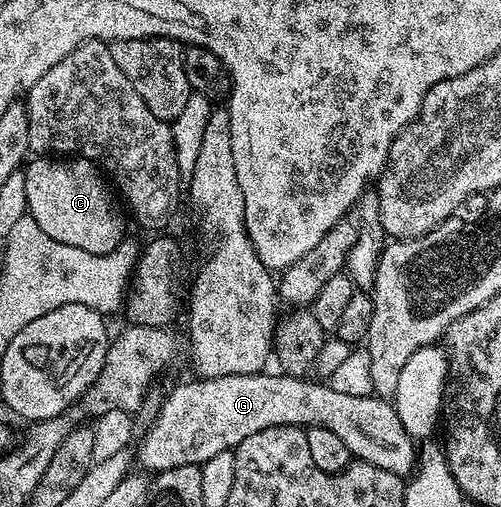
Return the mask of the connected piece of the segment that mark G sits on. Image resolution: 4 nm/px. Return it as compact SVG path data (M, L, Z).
M220 376L219 378L192 378L186 384L177 384L169 392L169 397L161 404L149 433L141 440L141 449L136 449L135 456L149 474L163 470L171 470L175 466L188 464L203 465L207 458L215 458L220 452L232 452L251 434L259 434L259 430L267 430L271 426L313 425L331 430L339 436L343 446L358 460L366 460L369 464L379 466L383 470L391 470L402 478L408 477L415 468L415 440L408 436L405 427L399 422L396 407L388 399L371 396L352 396L339 394L339 390L331 390L328 383L314 382L300 376Z

